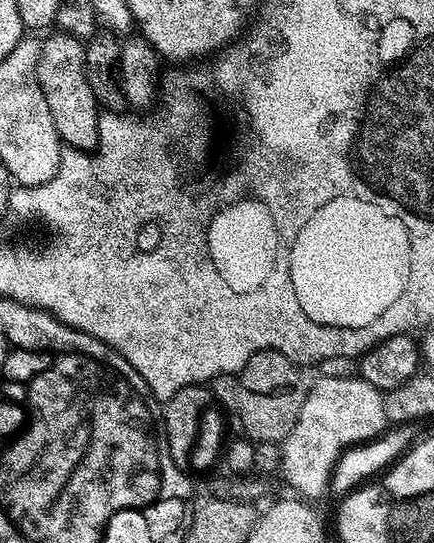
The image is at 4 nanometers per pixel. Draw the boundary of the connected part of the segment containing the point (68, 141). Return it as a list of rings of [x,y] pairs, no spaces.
[[[53,32],[49,39],[44,39],[41,42],[41,55],[37,65],[37,79],[43,88],[43,96],[47,96],[47,108],[51,108],[51,120],[55,124],[55,132],[61,137],[62,143],[66,147],[75,150],[96,151],[101,141],[99,136],[99,120],[101,119],[102,111],[95,100],[95,92],[91,92],[91,84],[87,84],[84,45],[69,34]]]

